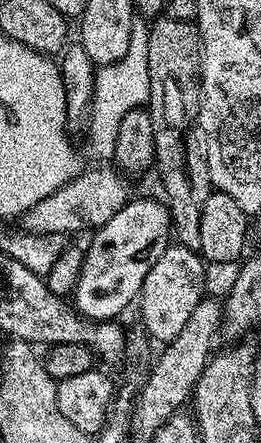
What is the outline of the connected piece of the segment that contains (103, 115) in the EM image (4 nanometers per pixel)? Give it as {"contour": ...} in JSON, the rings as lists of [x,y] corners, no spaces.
{"contour":[[[134,17],[127,56],[123,56],[123,60],[119,60],[113,66],[102,66],[96,71],[91,119],[93,118],[93,154],[97,160],[112,159],[123,116],[127,116],[127,112],[132,110],[142,109],[148,103],[151,92],[151,76],[147,72],[148,39],[149,26],[146,19]]]}

